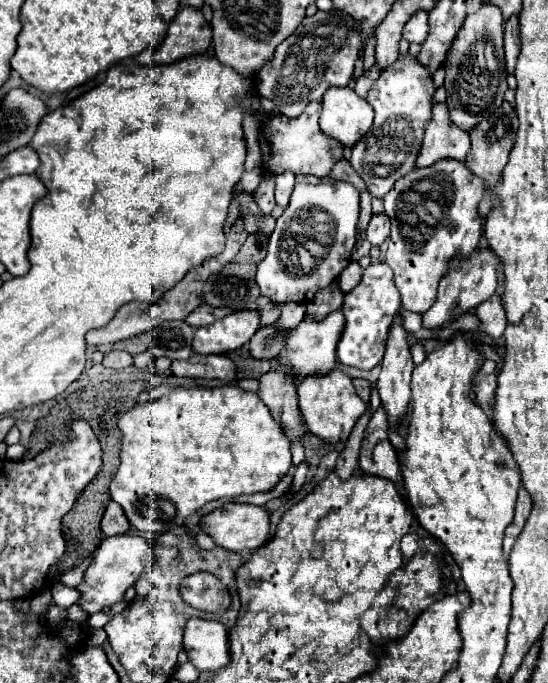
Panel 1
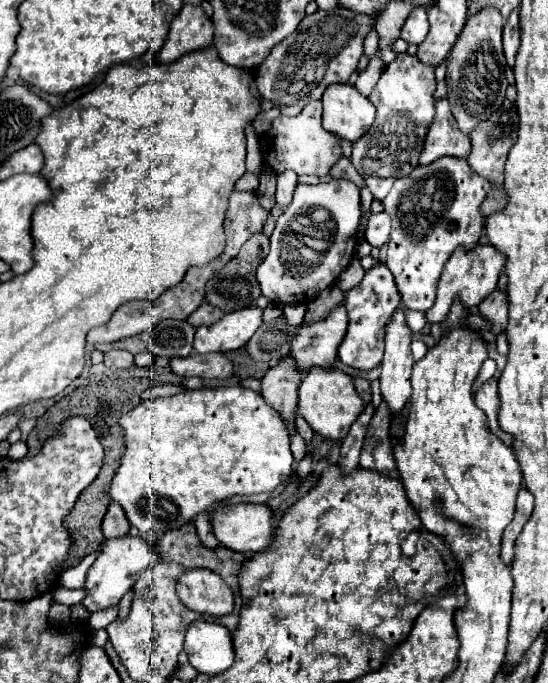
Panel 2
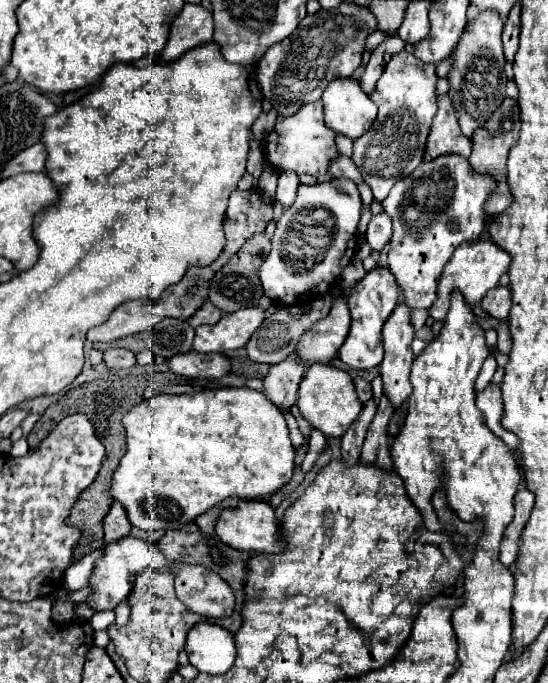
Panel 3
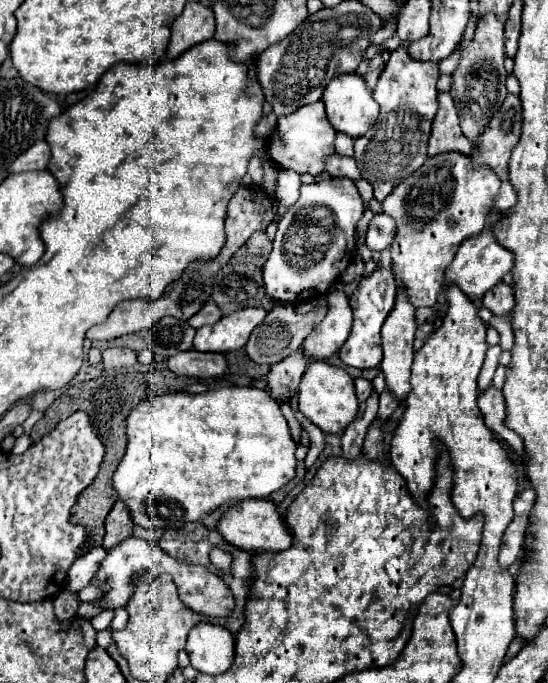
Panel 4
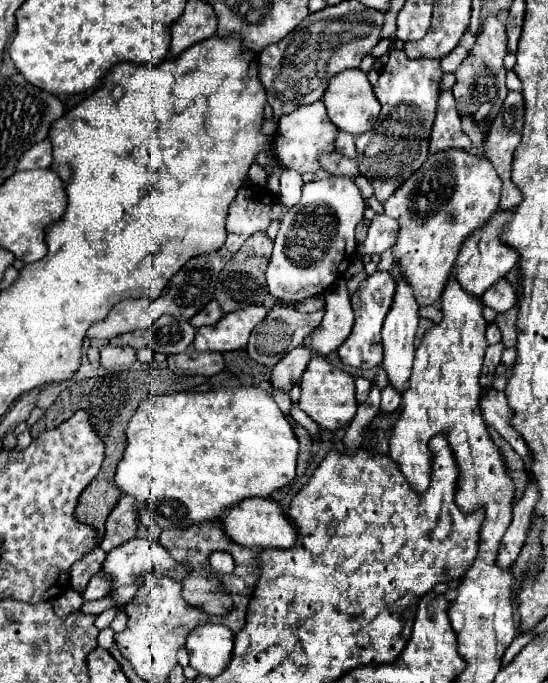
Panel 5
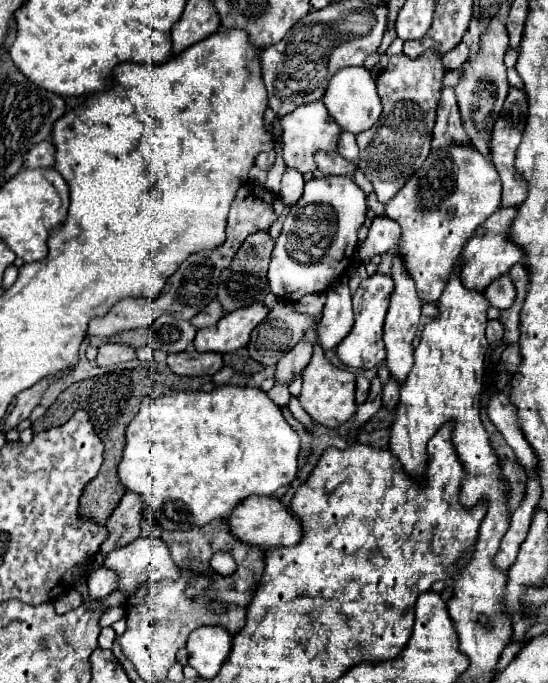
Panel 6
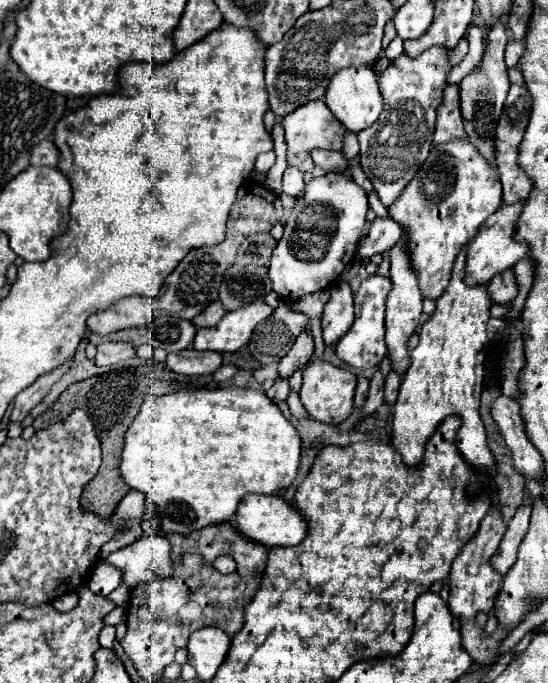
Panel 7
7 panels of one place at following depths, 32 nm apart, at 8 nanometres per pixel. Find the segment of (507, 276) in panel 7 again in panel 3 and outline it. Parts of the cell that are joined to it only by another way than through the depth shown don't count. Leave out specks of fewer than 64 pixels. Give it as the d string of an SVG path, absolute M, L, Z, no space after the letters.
M498 286L492 292L488 292L488 296L482 300L480 306L488 316L492 316L500 322L506 322L508 312L510 312L510 302L512 302L512 298L508 296L508 288Z

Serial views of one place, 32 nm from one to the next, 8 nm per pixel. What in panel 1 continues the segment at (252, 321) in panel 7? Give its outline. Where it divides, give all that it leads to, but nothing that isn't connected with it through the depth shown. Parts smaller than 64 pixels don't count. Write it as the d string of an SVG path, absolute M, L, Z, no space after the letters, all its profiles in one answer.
M248 310L234 312L222 320L216 320L216 324L210 324L208 328L196 328L192 350L204 356L226 354L230 350L244 346L258 330L258 324L260 324L258 312Z

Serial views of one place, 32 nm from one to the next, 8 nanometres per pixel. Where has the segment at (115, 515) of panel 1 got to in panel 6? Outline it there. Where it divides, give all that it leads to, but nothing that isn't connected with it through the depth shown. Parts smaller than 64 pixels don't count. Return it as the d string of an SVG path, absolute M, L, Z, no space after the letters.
M134 494L122 496L120 504L114 508L114 512L106 522L108 538L100 546L102 554L106 556L112 550L120 548L122 544L136 540L140 536L140 522L142 522L140 496L134 496Z

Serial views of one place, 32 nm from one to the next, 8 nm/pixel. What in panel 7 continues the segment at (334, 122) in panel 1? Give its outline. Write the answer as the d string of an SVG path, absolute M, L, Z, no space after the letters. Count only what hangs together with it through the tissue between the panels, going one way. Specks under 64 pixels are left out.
M368 66L344 68L344 70L336 72L336 76L332 76L332 80L328 84L324 102L326 102L328 110L336 116L336 120L348 132L360 132L364 128L370 128L382 112L382 100L380 100L380 92L378 92L378 84L376 84L376 74Z

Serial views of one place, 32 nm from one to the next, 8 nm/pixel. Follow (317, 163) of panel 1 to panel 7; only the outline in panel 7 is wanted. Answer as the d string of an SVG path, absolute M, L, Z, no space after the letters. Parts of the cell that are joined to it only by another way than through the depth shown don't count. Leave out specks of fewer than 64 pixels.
M324 100L308 102L300 108L296 108L292 114L282 118L284 126L284 138L286 138L286 160L288 166L296 166L300 172L310 172L314 168L314 162L310 158L310 152L316 148L322 150L340 150L344 140L344 126L328 112Z

